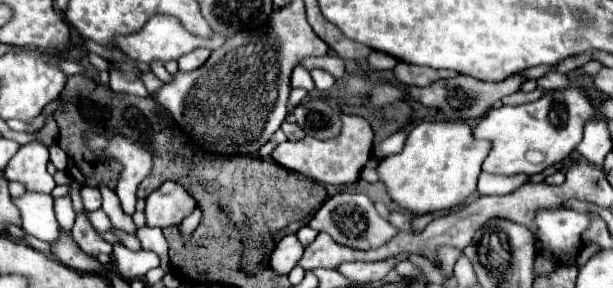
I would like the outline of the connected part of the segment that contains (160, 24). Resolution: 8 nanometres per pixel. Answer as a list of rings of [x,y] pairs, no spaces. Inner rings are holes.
[[[154,16],[150,18],[150,22],[138,32],[138,34],[132,34],[132,36],[120,36],[116,38],[116,44],[118,48],[130,56],[132,60],[136,62],[146,62],[146,64],[152,64],[154,60],[160,60],[160,62],[170,62],[170,60],[178,60],[180,56],[196,50],[196,48],[208,48],[208,50],[218,50],[222,44],[224,44],[224,38],[220,34],[214,34],[212,38],[196,38],[192,34],[188,34],[180,22],[176,18],[170,18],[170,16]]]

